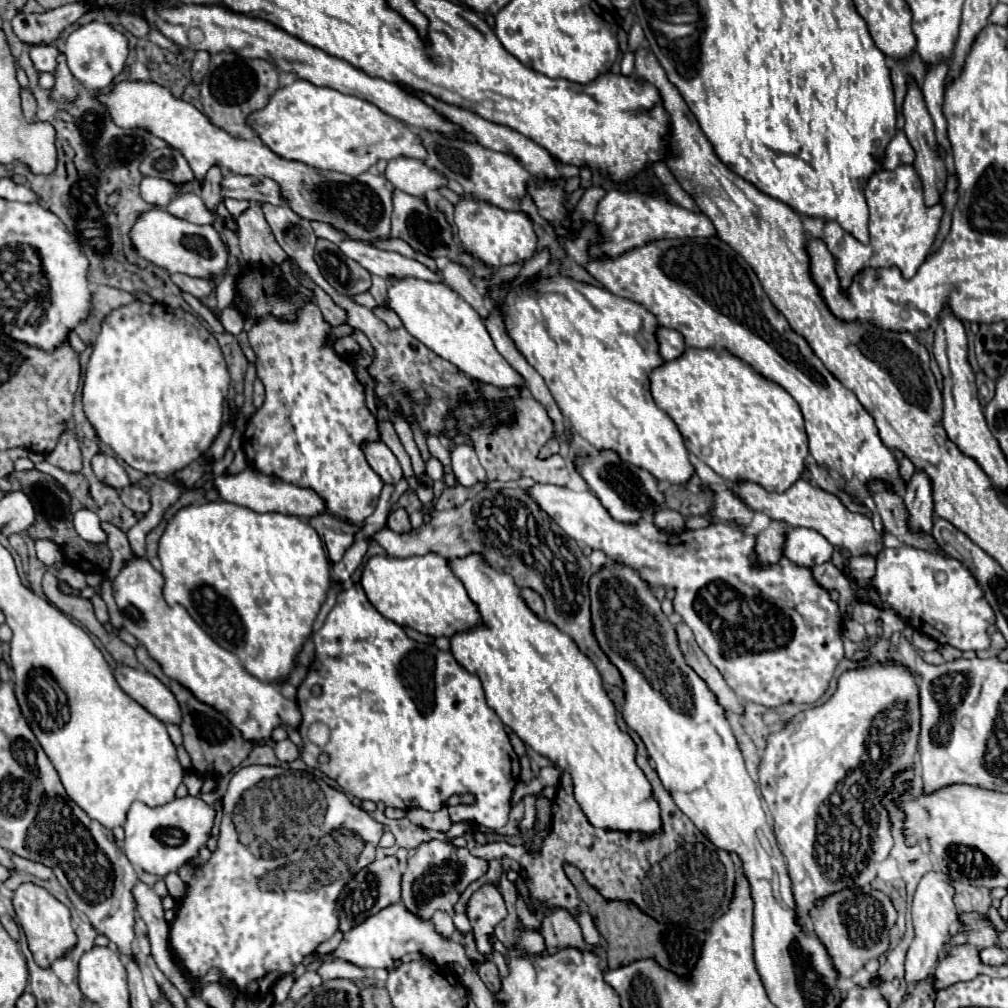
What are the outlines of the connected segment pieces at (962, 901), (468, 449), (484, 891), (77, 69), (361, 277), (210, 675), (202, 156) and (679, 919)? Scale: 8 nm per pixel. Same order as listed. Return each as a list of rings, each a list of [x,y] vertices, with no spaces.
[[[953,883],[953,887],[955,887],[957,913],[979,911],[985,915],[989,911],[989,905],[991,905],[989,889],[981,889],[981,887],[965,885],[965,883]]]
[[[467,443],[455,445],[451,449],[451,467],[453,467],[455,479],[465,487],[485,481],[485,469],[477,459],[475,449]]]
[[[483,885],[479,891],[475,891],[473,897],[469,899],[467,915],[469,915],[471,927],[475,931],[475,941],[477,941],[479,953],[489,953],[491,951],[489,935],[493,933],[495,925],[499,921],[503,921],[507,915],[505,901],[503,901],[499,889],[495,885]]]
[[[91,21],[67,37],[63,53],[77,81],[81,81],[87,89],[105,89],[125,67],[129,55],[129,39],[109,23]]]
[[[317,239],[315,261],[327,279],[327,283],[341,295],[357,295],[371,287],[371,275],[367,269],[357,265],[357,261],[345,257],[337,243],[327,239]]]
[[[133,555],[131,559],[127,559],[123,563],[121,573],[115,577],[113,581],[113,597],[115,603],[123,615],[125,621],[125,629],[135,635],[139,639],[139,643],[149,651],[149,655],[161,663],[161,669],[167,677],[173,677],[175,681],[179,681],[181,685],[185,685],[199,701],[205,701],[207,705],[213,705],[215,709],[221,709],[221,713],[225,713],[229,717],[229,721],[233,721],[233,725],[237,725],[237,729],[241,729],[243,737],[247,741],[255,741],[255,743],[273,743],[271,741],[271,731],[277,725],[291,725],[291,727],[299,727],[301,723],[301,713],[295,701],[285,699],[279,689],[275,685],[269,685],[265,681],[259,681],[257,677],[253,677],[251,673],[247,673],[247,669],[241,665],[239,657],[223,647],[219,647],[193,619],[191,615],[181,607],[181,605],[167,605],[163,595],[163,575],[143,557]]]
[[[119,81],[107,93],[97,93],[97,101],[109,111],[111,121],[121,129],[143,129],[167,145],[177,149],[193,169],[197,179],[203,179],[213,165],[229,169],[231,173],[269,177],[281,189],[281,199],[287,207],[307,221],[319,221],[345,233],[347,239],[373,243],[377,239],[389,239],[389,217],[391,217],[391,191],[393,185],[383,175],[369,171],[351,177],[325,169],[315,169],[299,161],[285,161],[269,151],[261,141],[247,141],[233,137],[221,127],[213,125],[195,105],[185,99],[173,97],[173,93],[153,81]]]
[[[637,755],[635,757],[639,769],[645,773],[645,777],[649,779],[651,787],[653,787],[653,797],[659,803],[661,809],[661,833],[653,833],[653,835],[645,835],[641,831],[617,831],[617,829],[599,829],[593,827],[587,819],[587,815],[583,813],[583,809],[579,807],[579,803],[573,797],[573,779],[569,773],[561,775],[561,783],[559,783],[559,791],[553,799],[553,825],[551,825],[551,833],[549,837],[543,841],[543,847],[539,853],[527,853],[527,847],[524,845],[513,846],[509,843],[494,842],[477,847],[477,843],[469,837],[467,839],[467,849],[475,855],[481,857],[485,861],[491,861],[500,857],[515,857],[515,861],[519,861],[519,865],[527,871],[529,875],[529,889],[531,895],[547,905],[559,905],[569,909],[573,915],[577,915],[577,907],[571,905],[571,883],[563,871],[563,861],[573,863],[575,867],[579,867],[583,871],[583,875],[587,877],[587,881],[603,895],[609,899],[623,899],[623,901],[633,901],[639,905],[639,909],[643,913],[649,913],[651,917],[655,917],[657,921],[671,921],[671,923],[687,923],[693,929],[701,929],[707,931],[709,925],[721,917],[721,913],[725,913],[727,905],[729,905],[729,897],[733,895],[733,885],[735,885],[735,867],[733,867],[733,859],[729,851],[723,851],[719,847],[715,847],[693,823],[691,819],[679,811],[679,807],[675,807],[671,795],[665,791],[665,787],[661,785],[655,769],[649,765],[647,757]]]

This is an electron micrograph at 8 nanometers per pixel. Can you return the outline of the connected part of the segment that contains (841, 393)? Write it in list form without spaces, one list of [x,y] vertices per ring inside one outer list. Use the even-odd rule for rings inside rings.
[[[557,177],[557,179],[533,179],[533,183],[531,185],[527,185],[527,193],[531,195],[531,199],[533,199],[533,203],[537,205],[537,211],[539,211],[539,215],[553,227],[553,231],[555,231],[555,235],[557,235],[557,239],[561,241],[561,245],[563,245],[563,249],[567,251],[567,255],[569,257],[573,257],[581,267],[585,267],[605,289],[609,289],[611,293],[621,293],[621,297],[629,297],[631,301],[637,301],[637,303],[641,303],[649,313],[653,313],[655,317],[657,317],[657,323],[661,325],[661,327],[669,327],[669,329],[675,329],[675,331],[679,331],[683,337],[685,337],[685,345],[687,347],[711,347],[711,349],[719,349],[719,347],[723,347],[723,349],[727,349],[727,351],[731,351],[735,357],[739,357],[743,363],[747,363],[755,373],[759,373],[759,375],[763,375],[765,379],[769,379],[769,381],[773,381],[773,383],[777,383],[777,385],[781,385],[795,401],[797,401],[797,405],[799,405],[799,409],[801,409],[801,413],[803,413],[803,417],[805,417],[805,429],[807,429],[807,437],[809,437],[809,453],[815,457],[815,461],[819,463],[819,465],[825,465],[829,471],[835,471],[841,479],[843,479],[843,489],[845,489],[845,493],[847,495],[851,495],[853,497],[853,501],[857,501],[857,503],[863,503],[865,501],[865,497],[871,497],[871,481],[883,481],[891,491],[895,491],[895,493],[905,493],[905,489],[907,489],[907,483],[901,479],[901,475],[899,475],[899,461],[895,459],[895,455],[893,455],[893,451],[889,449],[889,447],[885,447],[885,443],[881,441],[881,437],[879,437],[879,431],[877,431],[877,427],[875,427],[875,421],[873,421],[873,417],[867,413],[867,409],[859,403],[859,399],[855,397],[855,393],[853,391],[849,391],[847,387],[843,387],[841,385],[841,381],[837,381],[827,369],[825,369],[825,365],[821,363],[821,359],[813,353],[813,349],[809,347],[809,343],[801,337],[801,335],[797,335],[793,329],[791,329],[791,325],[789,325],[789,321],[773,307],[773,303],[771,303],[771,299],[769,299],[769,295],[763,291],[763,287],[761,287],[761,283],[759,283],[759,279],[757,279],[757,275],[755,275],[755,271],[743,261],[743,257],[739,255],[739,253],[735,253],[727,243],[723,243],[721,239],[701,239],[701,237],[697,237],[697,239],[661,239],[661,241],[651,241],[651,243],[647,243],[647,245],[643,245],[643,247],[635,247],[635,249],[631,249],[631,251],[627,251],[627,253],[621,253],[619,257],[603,257],[603,259],[597,259],[597,257],[591,257],[589,255],[589,247],[597,247],[597,245],[601,245],[601,241],[603,241],[603,233],[601,233],[601,227],[599,227],[599,223],[595,223],[595,221],[581,221],[579,223],[579,227],[575,229],[573,225],[575,225],[575,221],[573,221],[573,211],[571,209],[567,209],[567,201],[569,201],[569,193],[565,191],[565,179],[563,177]]]

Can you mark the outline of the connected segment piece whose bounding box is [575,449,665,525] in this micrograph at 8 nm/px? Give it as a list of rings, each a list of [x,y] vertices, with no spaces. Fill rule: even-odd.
[[[605,449],[597,455],[575,457],[575,471],[583,477],[591,493],[601,501],[601,505],[609,511],[615,521],[637,525],[643,519],[643,509],[665,509],[665,495],[657,485],[657,479],[647,471],[633,463],[623,461],[615,451]]]

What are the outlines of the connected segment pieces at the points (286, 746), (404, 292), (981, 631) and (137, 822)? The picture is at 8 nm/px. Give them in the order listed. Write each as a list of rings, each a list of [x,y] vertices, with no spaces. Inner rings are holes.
[[[283,739],[279,743],[275,743],[275,755],[279,761],[283,763],[291,763],[295,759],[299,759],[299,749],[295,743],[291,743],[289,739]]]
[[[405,277],[393,281],[387,295],[391,309],[401,317],[403,327],[415,339],[427,345],[433,353],[451,361],[465,375],[481,383],[493,385],[497,389],[511,389],[511,387],[523,389],[525,379],[495,349],[487,327],[483,325],[481,317],[473,311],[473,307],[465,299],[461,299],[451,287],[447,287],[445,283],[427,283],[427,281],[417,281],[415,277]]]
[[[913,547],[883,549],[877,555],[873,587],[909,627],[937,639],[941,645],[949,643],[959,651],[987,649],[987,627],[995,625],[995,613],[973,573],[957,559]]]
[[[191,795],[183,799],[173,799],[171,803],[165,803],[161,807],[149,807],[141,801],[135,801],[129,807],[127,821],[123,825],[123,851],[135,867],[163,877],[171,871],[177,871],[181,865],[185,865],[185,861],[197,857],[199,847],[205,845],[209,839],[213,817],[213,807],[205,805],[199,797]]]

